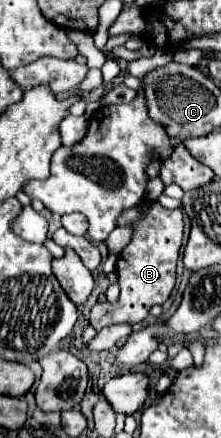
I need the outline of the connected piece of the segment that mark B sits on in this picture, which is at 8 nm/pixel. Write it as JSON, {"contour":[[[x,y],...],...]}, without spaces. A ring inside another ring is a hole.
{"contour":[[[152,202],[146,218],[138,220],[138,216],[140,216],[140,206],[122,212],[122,216],[118,219],[118,226],[124,224],[134,226],[134,236],[118,258],[117,276],[120,294],[116,304],[94,304],[90,312],[92,326],[110,326],[122,322],[138,324],[150,314],[150,308],[154,304],[164,304],[174,288],[176,260],[180,254],[182,234],[184,234],[184,212],[182,208],[166,210],[158,202]]]}

